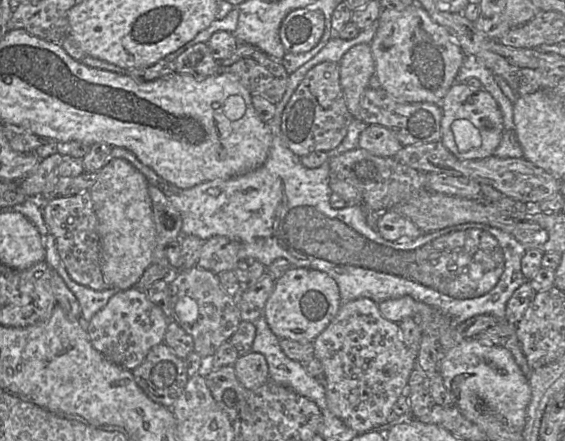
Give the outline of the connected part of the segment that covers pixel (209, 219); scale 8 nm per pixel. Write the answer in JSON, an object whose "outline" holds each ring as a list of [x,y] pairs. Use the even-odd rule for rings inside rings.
{"outline":[[[377,19],[369,27],[361,30],[353,39],[344,40],[334,35],[311,60],[288,76],[285,94],[282,100],[275,104],[274,117],[267,122],[272,134],[268,157],[255,170],[232,178],[216,179],[192,188],[180,189],[158,176],[153,169],[144,165],[131,151],[125,148],[112,147],[111,158],[127,160],[146,177],[149,184],[164,193],[182,217],[182,236],[194,235],[202,240],[208,240],[213,236],[225,236],[242,245],[246,251],[246,259],[242,260],[258,260],[267,267],[274,260],[284,258],[292,267],[304,267],[325,272],[336,281],[342,302],[369,298],[378,304],[387,299],[411,296],[439,309],[452,318],[455,323],[461,323],[482,314],[493,316],[498,323],[504,322],[508,300],[526,282],[521,269],[521,261],[527,249],[517,239],[500,229],[485,224],[466,223],[423,233],[411,240],[388,241],[367,224],[361,205],[347,205],[341,209],[331,207],[332,191],[329,182],[332,174],[328,161],[318,168],[306,168],[283,139],[281,132],[283,111],[306,73],[322,62],[339,63],[343,55],[355,45],[370,45],[378,27]]]}

